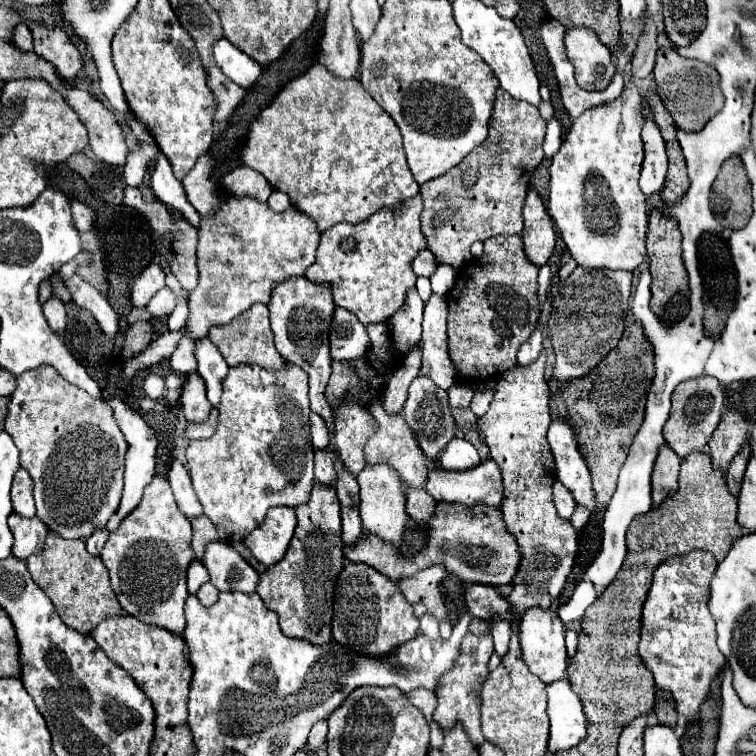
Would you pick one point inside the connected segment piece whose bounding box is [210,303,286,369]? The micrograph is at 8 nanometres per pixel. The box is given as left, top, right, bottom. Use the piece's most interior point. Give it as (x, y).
(248, 339)

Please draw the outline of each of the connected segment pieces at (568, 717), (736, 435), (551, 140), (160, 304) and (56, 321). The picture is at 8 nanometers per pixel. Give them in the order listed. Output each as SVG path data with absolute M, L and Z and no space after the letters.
M566 679L550 683L546 687L546 693L550 717L548 751L558 753L560 749L576 747L584 739L588 727L588 719L578 695L572 691Z
M726 409L720 425L716 427L710 443L708 443L708 453L712 459L712 467L716 471L728 471L732 459L738 455L740 447L746 441L746 431L748 431L748 421L742 419L742 415L734 409Z
M552 117L548 123L548 131L546 131L546 139L544 139L544 153L546 157L552 157L562 143L562 123L558 121L558 117Z
M164 287L160 293L156 293L156 295L150 299L146 311L148 311L152 317L166 317L166 315L170 315L170 313L174 311L174 307L176 307L174 295L170 293L170 289Z
M52 295L44 303L44 315L46 315L52 329L64 331L64 327L66 327L66 307L64 307L64 301L58 295Z

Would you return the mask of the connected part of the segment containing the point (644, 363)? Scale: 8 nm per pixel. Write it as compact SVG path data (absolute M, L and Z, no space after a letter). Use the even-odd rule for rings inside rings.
M632 323L626 327L616 349L612 349L598 367L594 367L588 375L584 375L580 379L568 381L564 387L554 391L550 397L552 417L560 415L560 419L568 419L568 423L572 423L576 427L576 439L580 439L580 453L584 455L584 461L588 463L588 469L592 475L592 489L596 495L596 513L600 513L608 507L610 497L616 489L618 471L624 465L624 459L628 455L628 447L630 447L630 443L632 443L632 439L634 439L634 435L640 429L642 419L644 419L644 403L646 403L646 393L650 389L652 377L654 377L652 347L644 339L642 327L638 323Z

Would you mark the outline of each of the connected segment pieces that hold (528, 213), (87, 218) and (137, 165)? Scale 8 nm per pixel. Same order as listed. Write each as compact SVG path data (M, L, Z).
M530 185L526 193L522 215L524 215L524 231L522 231L524 253L534 265L538 267L546 265L556 245L556 233L552 219L534 185Z
M72 199L72 217L76 221L76 227L86 233L86 231L94 231L96 227L96 213L92 211L92 207Z
M138 143L126 157L124 165L124 181L132 187L138 187L144 181L144 175L148 173L150 165L158 159L158 147L150 143Z

